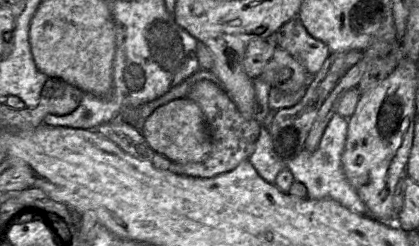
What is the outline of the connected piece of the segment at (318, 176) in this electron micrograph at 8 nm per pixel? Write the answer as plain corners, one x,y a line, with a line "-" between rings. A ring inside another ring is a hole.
334,113
326,126
318,149
314,152
303,149
296,157
286,163
286,167
295,180
305,185
308,198
332,199
356,214
371,217
366,205
348,182
343,171
341,157
345,147
347,129
348,119

